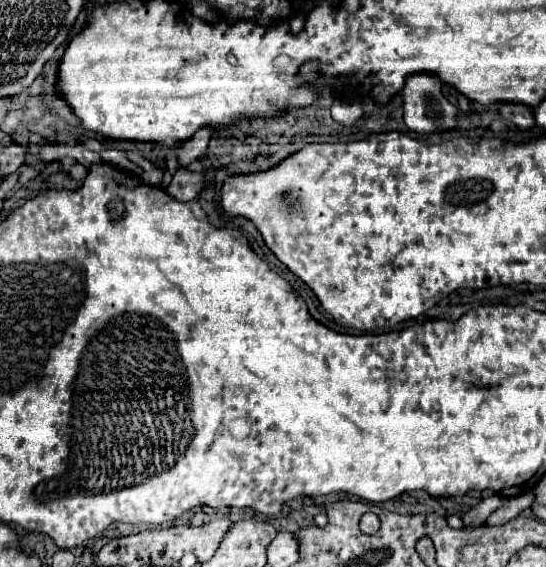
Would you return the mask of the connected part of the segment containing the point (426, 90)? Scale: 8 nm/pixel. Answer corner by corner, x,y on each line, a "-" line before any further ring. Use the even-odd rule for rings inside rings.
420,72
414,76
408,76
404,82
404,88
400,90
400,96
404,100
404,122
414,132
442,132
456,126
456,108
444,98
442,94
442,80
434,74

